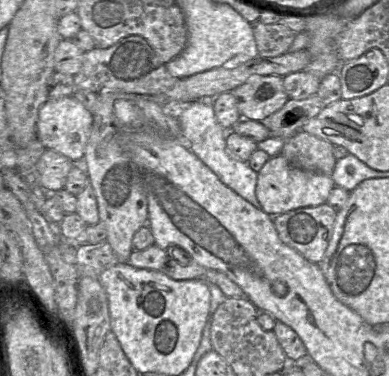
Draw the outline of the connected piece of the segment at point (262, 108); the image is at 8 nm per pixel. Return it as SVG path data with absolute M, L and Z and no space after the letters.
M254 75L244 84L230 91L237 101L239 113L243 119L264 121L278 111L289 100L283 77L278 75Z

